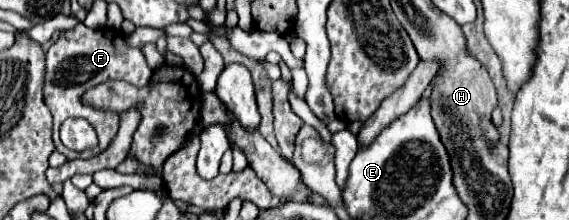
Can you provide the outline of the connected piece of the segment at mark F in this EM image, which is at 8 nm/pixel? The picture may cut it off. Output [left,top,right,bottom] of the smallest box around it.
[44,24,150,160]

